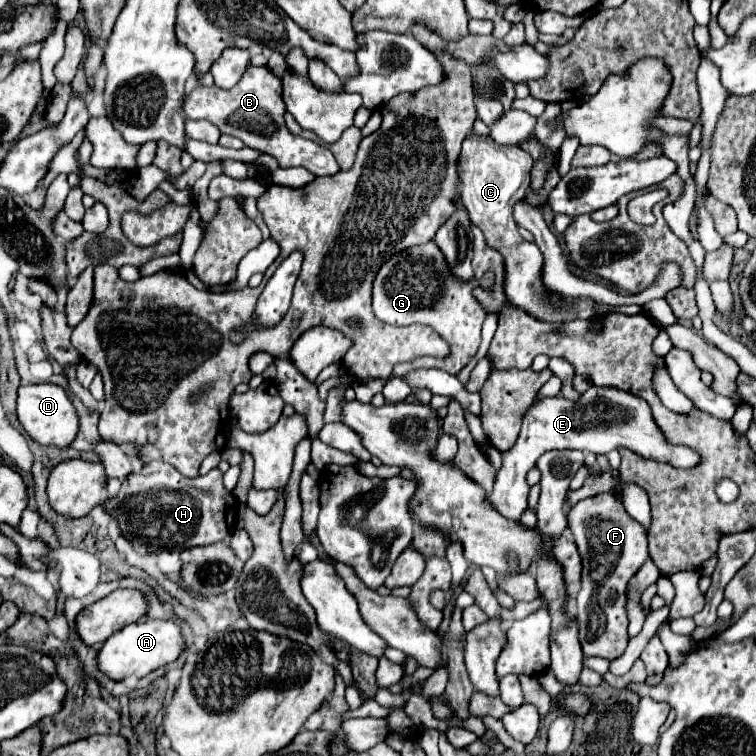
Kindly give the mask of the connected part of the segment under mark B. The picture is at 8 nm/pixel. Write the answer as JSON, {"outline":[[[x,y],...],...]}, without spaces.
{"outline":[[[250,66],[242,80],[230,88],[222,90],[218,86],[198,86],[192,90],[184,104],[186,118],[190,120],[208,120],[220,128],[222,134],[232,134],[240,138],[246,146],[272,154],[280,168],[304,166],[316,176],[336,174],[340,170],[336,158],[326,146],[320,146],[302,136],[294,136],[284,124],[284,100],[282,100],[282,80],[276,78],[268,68]]]}

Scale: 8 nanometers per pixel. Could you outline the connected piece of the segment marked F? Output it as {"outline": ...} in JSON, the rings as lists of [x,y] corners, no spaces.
{"outline":[[[600,492],[580,500],[568,512],[568,528],[582,556],[582,588],[578,592],[576,622],[584,656],[618,658],[628,646],[628,612],[626,586],[628,580],[648,560],[648,540],[644,528],[628,516],[620,500],[612,492]]]}

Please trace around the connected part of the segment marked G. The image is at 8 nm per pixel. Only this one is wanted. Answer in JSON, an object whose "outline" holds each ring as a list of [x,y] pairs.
{"outline":[[[434,242],[398,252],[380,268],[374,280],[374,302],[372,302],[374,314],[382,322],[394,326],[408,326],[408,324],[432,326],[440,336],[446,336],[446,342],[450,346],[450,354],[446,358],[424,356],[412,362],[395,365],[392,372],[394,376],[418,368],[440,368],[446,370],[448,374],[458,374],[474,358],[480,346],[480,328],[486,318],[484,308],[472,296],[474,286],[476,280],[458,282],[450,274],[450,268],[446,266],[444,256]]]}

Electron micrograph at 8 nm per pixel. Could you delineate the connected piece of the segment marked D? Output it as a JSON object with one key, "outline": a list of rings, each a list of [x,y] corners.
{"outline":[[[42,382],[42,384],[20,386],[16,410],[18,410],[18,420],[22,422],[26,434],[38,444],[54,444],[58,448],[68,448],[78,434],[76,408],[74,408],[70,396],[66,394],[66,390],[58,384]]]}

